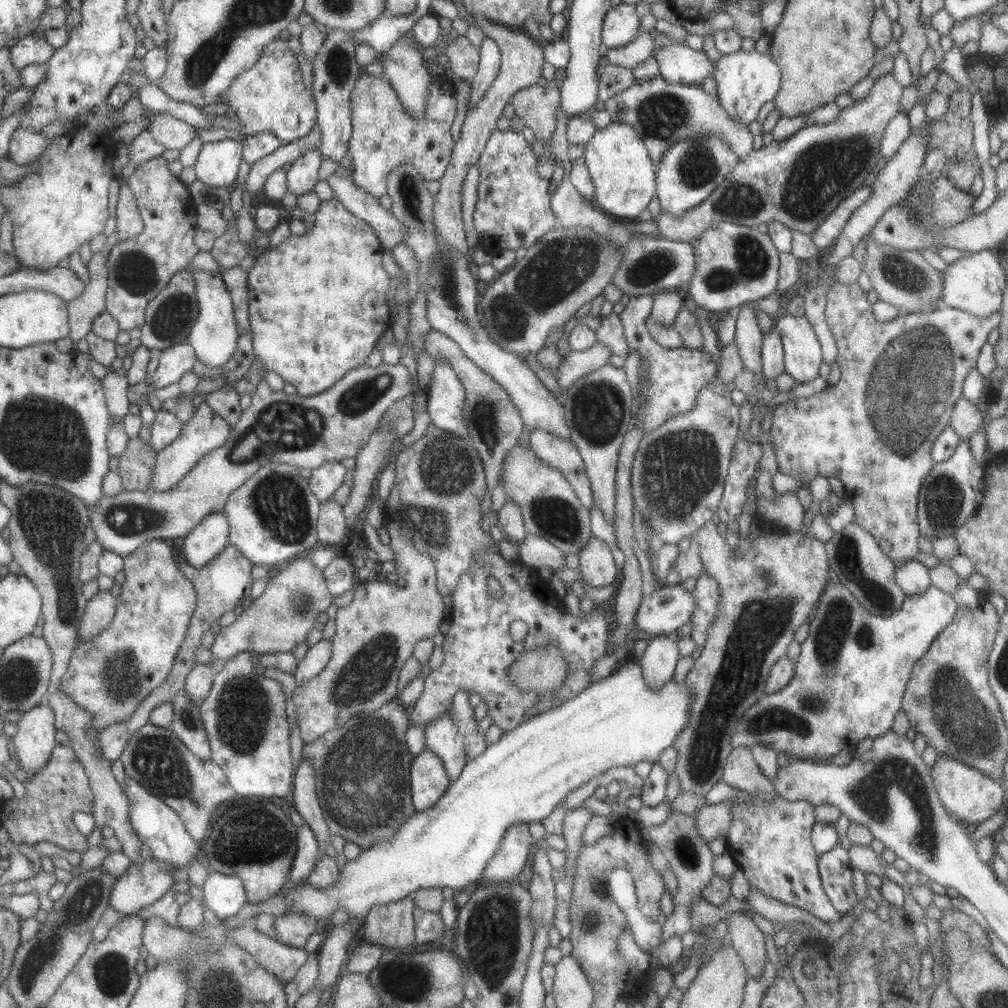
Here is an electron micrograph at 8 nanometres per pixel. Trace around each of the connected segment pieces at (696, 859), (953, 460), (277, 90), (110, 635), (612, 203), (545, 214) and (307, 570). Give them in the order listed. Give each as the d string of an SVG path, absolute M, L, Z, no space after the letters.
M671 811L664 823L639 828L643 839L647 842L654 842L668 860L671 871L676 876L676 894L674 894L673 907L667 916L664 925L661 927L660 944L673 937L682 937L692 929L692 907L693 902L701 900L705 888L715 876L713 871L714 853L705 843L706 840L699 838L695 827L693 815L688 816L678 811Z
M962 439L954 455L935 464L922 480L917 505L920 535L930 540L953 536L979 510L984 490L985 468L974 460L969 439Z
M276 40L262 53L262 59L256 67L236 79L229 92L225 92L222 103L231 106L228 118L236 116L240 120L240 126L244 130L243 137L238 135L241 139L272 132L285 143L291 143L312 133L318 120L316 101L312 89L308 90L304 84L296 54L290 50L288 42Z
M158 539L125 557L125 581L117 616L100 636L83 642L74 653L62 685L63 691L95 716L95 725L100 730L133 718L138 707L169 679L182 645L189 636L189 628L198 609L199 595L196 584L186 576L176 555L172 546Z
M610 123L590 138L590 141L584 145L584 150L583 159L593 182L592 202L596 208L613 218L626 218L626 220L636 218L647 209L649 202L655 197L656 169L644 141L638 137L636 129L626 124Z
M498 129L488 139L481 152L477 203L473 212L473 225L479 232L480 244L489 256L500 256L502 250L530 248L541 236L559 228L550 208L553 183L540 177L536 170L536 155L523 134Z
M309 555L291 562L286 569L272 578L264 593L238 618L217 634L211 648L216 660L229 661L242 654L272 654L290 652L308 640L310 633L322 625L320 616L334 604L325 571L319 570Z

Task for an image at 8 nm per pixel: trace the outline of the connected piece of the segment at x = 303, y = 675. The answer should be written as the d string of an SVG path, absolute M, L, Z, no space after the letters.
M326 639L311 647L294 674L298 686L303 687L304 683L308 683L322 674L333 658L333 650L334 643Z

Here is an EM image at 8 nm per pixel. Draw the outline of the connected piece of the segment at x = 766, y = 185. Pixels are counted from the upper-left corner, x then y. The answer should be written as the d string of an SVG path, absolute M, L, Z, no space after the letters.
M889 73L875 80L866 97L838 110L836 119L830 124L807 124L787 140L773 141L765 147L754 149L749 155L741 158L723 183L719 184L717 190L712 191L702 204L686 210L682 216L661 212L659 217L653 220L660 232L660 235L654 238L691 243L707 228L728 221L748 227L781 222L792 231L810 235L845 198L864 186L864 180L870 173L875 172L874 168L881 158L880 141L890 120L899 114L902 91L903 86Z

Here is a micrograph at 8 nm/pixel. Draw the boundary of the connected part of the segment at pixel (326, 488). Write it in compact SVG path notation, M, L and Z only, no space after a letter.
M342 461L329 462L313 472L310 478L311 488L322 502L330 501L330 498L337 495L344 486L348 476L348 468L342 464Z

